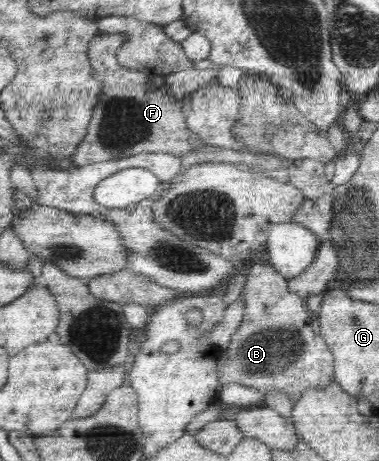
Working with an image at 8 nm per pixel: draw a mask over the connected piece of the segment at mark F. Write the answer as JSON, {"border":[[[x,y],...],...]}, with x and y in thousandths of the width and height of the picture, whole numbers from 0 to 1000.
{"border":[[[272,72],[235,89],[230,119],[248,169],[269,180],[269,202],[248,228],[227,295],[187,343],[193,358],[219,362],[369,332],[449,332],[480,345],[504,325],[533,325],[544,312],[491,273],[501,204],[459,215],[435,189],[388,195],[388,158],[335,150],[309,132],[303,115],[319,93],[319,76]]]}

